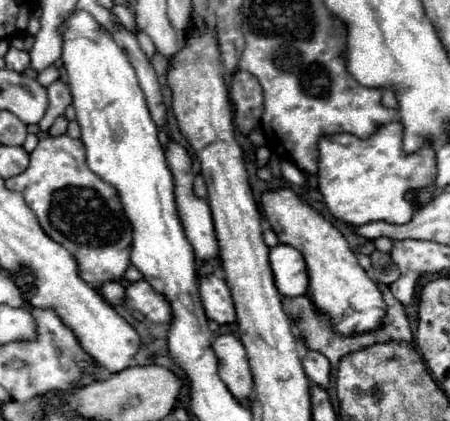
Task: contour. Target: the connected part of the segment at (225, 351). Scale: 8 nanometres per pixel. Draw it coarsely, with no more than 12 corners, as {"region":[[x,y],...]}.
{"region":[[226,333],[214,339],[220,377],[248,401],[252,373],[244,345]]}

